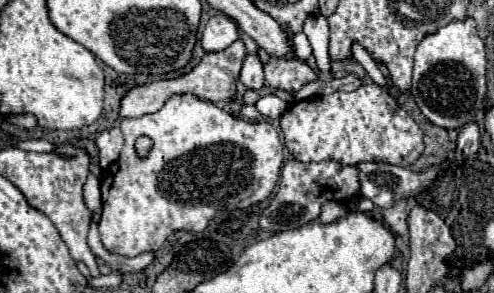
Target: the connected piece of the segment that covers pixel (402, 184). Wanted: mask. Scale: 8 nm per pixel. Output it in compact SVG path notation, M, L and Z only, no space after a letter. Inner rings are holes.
M360 162L358 164L358 182L360 182L360 194L364 198L370 198L380 208L390 208L394 200L406 198L410 194L418 194L428 184L434 182L434 178L446 168L434 166L422 174L412 172L408 168L384 164L384 162Z

